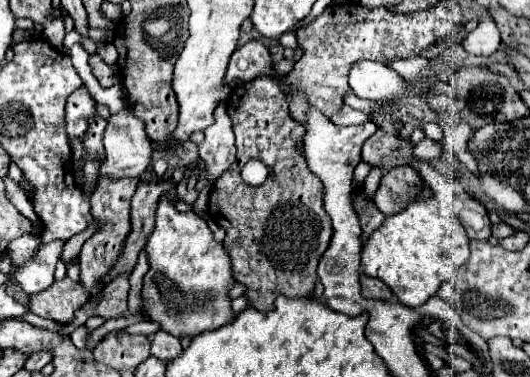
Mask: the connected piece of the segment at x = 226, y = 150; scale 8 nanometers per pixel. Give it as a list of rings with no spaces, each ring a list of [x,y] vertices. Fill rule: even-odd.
[[[224,104],[216,108],[214,118],[216,122],[204,130],[206,138],[198,146],[200,158],[208,168],[208,180],[216,180],[236,160],[232,122]]]

